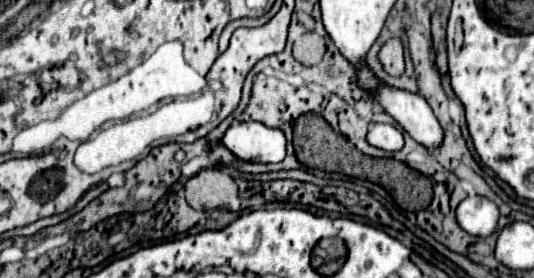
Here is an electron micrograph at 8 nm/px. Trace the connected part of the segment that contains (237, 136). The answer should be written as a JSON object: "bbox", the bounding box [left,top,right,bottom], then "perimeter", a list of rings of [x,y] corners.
{"bbox":[221,121,285,163],"perimeter":[[[257,121],[231,125],[221,143],[239,159],[249,163],[279,163],[285,157],[285,135],[279,129],[265,127]]]}

